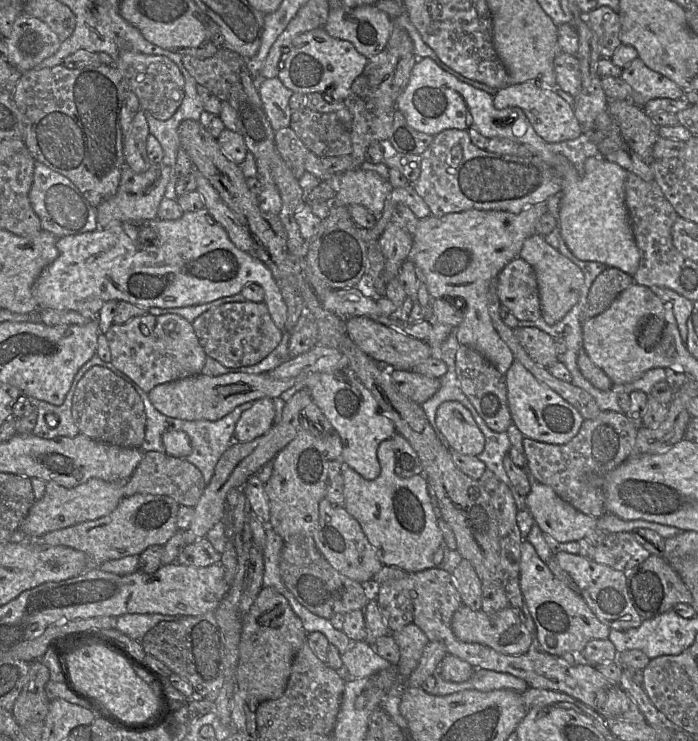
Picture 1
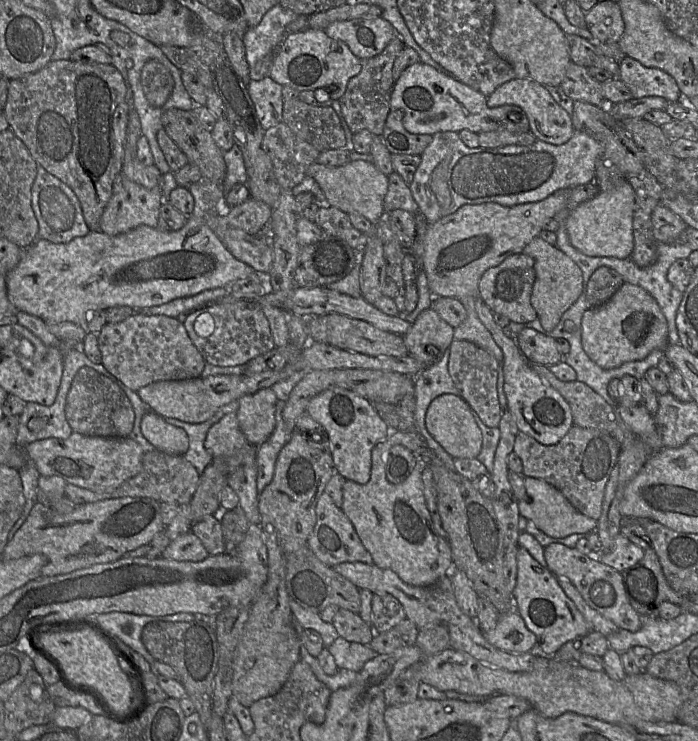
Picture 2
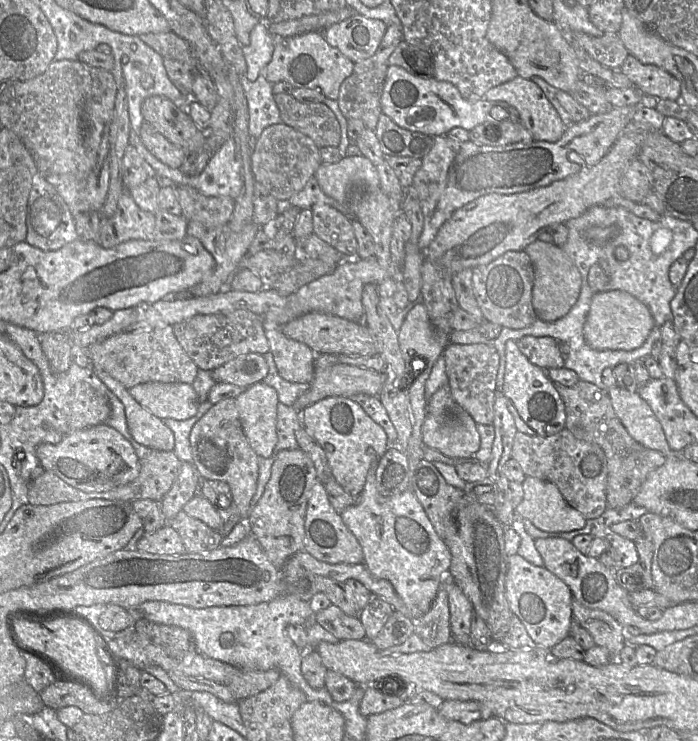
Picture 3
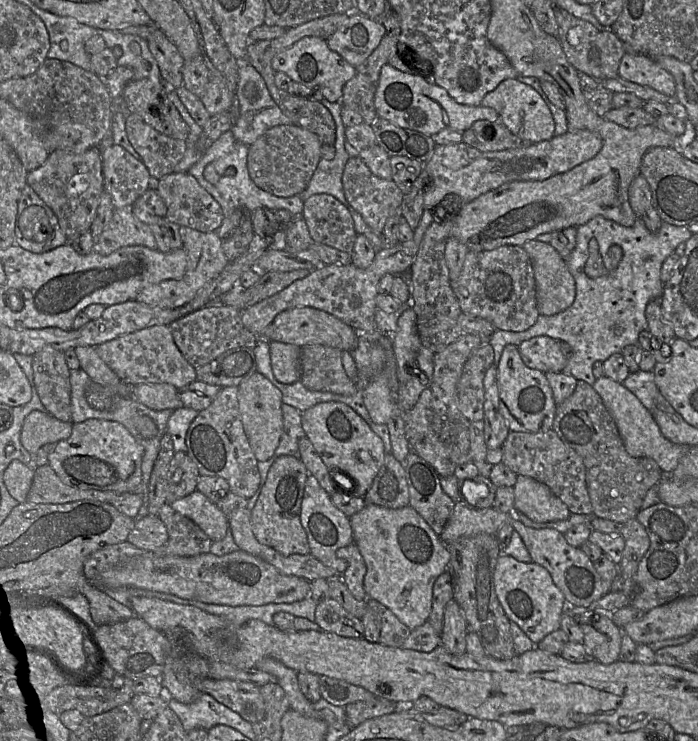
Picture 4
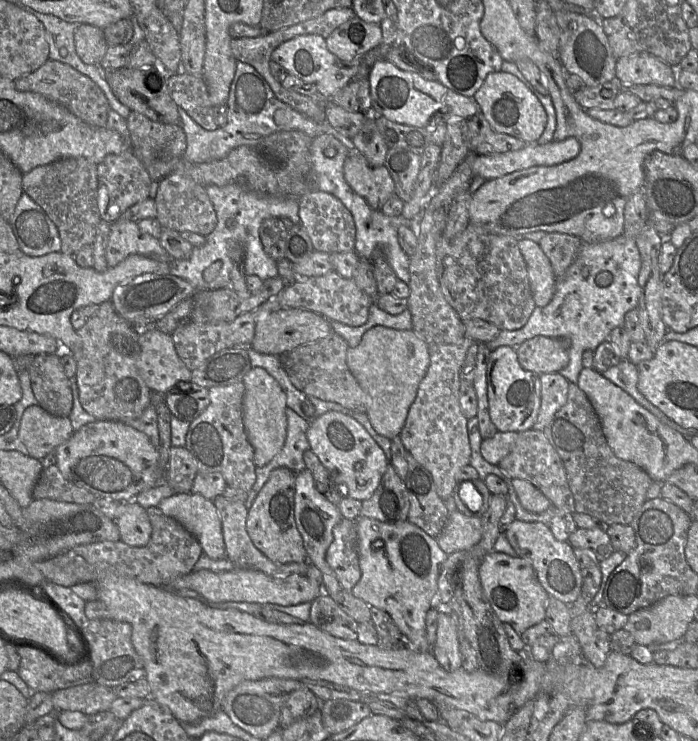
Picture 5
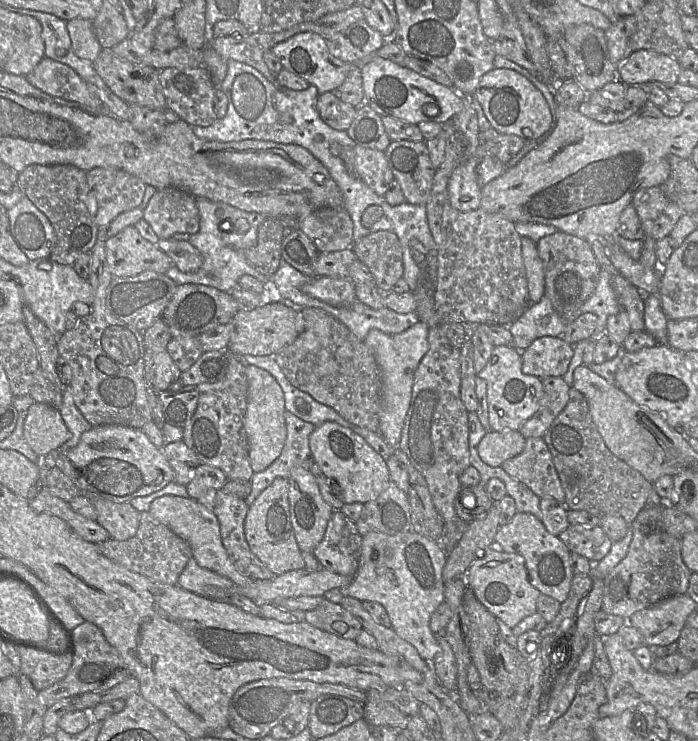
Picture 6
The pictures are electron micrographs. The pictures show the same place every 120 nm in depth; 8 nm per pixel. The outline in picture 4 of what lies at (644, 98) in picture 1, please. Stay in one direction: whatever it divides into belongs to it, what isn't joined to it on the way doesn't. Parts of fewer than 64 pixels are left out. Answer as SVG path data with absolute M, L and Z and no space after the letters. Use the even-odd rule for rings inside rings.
M624 53L621 58L618 76L643 86L649 86L654 90L669 97L675 96L675 80L670 72L662 68L655 59L644 54Z

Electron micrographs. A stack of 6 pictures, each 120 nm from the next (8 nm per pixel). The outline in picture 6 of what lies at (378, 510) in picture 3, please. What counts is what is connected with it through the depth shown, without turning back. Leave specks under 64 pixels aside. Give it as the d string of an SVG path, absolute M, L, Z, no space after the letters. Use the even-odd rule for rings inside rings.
M413 530L396 535L372 531L362 536L357 574L341 591L344 597L349 596L361 602L372 601L381 604L387 611L391 628L396 634L415 647L422 659L432 663L440 652L440 645L439 637L430 629L430 618L438 606L446 602L442 571L447 558L448 552L442 549L439 542Z

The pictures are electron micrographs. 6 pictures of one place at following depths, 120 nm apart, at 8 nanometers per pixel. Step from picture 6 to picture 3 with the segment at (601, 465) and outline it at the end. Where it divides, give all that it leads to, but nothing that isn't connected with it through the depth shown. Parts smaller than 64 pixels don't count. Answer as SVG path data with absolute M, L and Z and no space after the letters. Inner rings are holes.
M577 381L572 386L555 384L565 407L565 429L577 439L599 445L607 458L607 509L620 509L630 502L648 474L662 466L666 457L660 452L636 442L616 416L606 388L600 389L586 381Z

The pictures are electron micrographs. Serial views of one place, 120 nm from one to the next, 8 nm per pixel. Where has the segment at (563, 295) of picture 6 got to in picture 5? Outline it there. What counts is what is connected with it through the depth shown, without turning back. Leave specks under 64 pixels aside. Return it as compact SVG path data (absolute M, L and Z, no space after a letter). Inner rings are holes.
M549 232L538 244L548 257L557 280L565 275L568 267L575 260L583 241L574 235Z

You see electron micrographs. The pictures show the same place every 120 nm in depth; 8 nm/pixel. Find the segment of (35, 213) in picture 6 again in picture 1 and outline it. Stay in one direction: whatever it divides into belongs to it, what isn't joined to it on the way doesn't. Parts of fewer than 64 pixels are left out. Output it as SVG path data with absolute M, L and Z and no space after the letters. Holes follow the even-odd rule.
M35 161L29 198L41 221L42 230L52 233L57 238L92 232L99 228L96 208L87 201L80 190L68 178L38 161Z

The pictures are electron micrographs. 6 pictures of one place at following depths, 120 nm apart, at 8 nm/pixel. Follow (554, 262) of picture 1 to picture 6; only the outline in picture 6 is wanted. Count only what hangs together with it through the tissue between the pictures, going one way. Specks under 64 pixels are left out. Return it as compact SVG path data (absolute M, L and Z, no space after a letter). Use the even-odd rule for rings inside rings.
M528 237L521 239L521 252L525 266L529 304L538 302L545 291L544 267L534 241Z

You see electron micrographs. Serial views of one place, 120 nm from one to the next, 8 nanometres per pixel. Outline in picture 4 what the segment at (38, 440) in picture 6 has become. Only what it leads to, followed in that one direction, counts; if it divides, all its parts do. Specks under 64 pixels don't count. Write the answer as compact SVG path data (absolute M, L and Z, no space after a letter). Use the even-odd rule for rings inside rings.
M34 410L23 423L21 443L31 454L36 454L46 444L56 444L69 438L73 423L56 419L47 412Z

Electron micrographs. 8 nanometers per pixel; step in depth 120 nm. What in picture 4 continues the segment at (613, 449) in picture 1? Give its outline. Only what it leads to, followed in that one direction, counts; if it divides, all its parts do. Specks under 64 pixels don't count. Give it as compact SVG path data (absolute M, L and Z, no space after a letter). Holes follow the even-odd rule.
M510 430L502 449L502 462L515 474L534 478L547 485L566 504L571 513L592 513L583 459L572 448L563 443L554 430L542 432Z

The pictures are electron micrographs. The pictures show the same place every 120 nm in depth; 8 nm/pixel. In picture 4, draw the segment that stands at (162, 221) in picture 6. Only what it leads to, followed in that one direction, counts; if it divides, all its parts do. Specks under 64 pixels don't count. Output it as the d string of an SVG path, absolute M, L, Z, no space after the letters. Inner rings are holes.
M173 172L162 178L157 192L166 204L166 218L180 227L211 233L217 231L223 222L220 204L188 172Z

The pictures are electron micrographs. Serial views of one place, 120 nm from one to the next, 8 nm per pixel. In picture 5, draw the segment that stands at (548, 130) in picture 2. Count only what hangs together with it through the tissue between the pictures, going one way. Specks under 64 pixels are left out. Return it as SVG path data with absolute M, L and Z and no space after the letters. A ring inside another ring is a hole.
M504 72L490 73L474 95L481 114L498 133L505 133L524 142L536 143L547 125L547 113L537 96L516 76Z

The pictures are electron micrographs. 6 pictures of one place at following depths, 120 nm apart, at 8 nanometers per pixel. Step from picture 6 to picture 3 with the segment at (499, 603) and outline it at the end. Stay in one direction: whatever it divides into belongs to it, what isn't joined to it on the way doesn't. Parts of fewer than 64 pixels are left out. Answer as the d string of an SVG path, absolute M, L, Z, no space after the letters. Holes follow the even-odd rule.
M515 554L507 558L505 595L509 608L518 617L536 647L552 648L570 633L573 615L569 588L548 571Z

